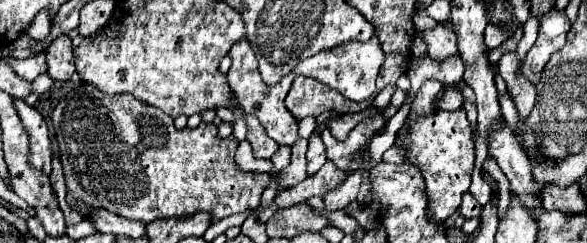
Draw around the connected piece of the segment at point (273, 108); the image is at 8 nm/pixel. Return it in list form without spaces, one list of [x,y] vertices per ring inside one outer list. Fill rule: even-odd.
[[[242,39],[240,43],[236,43],[236,47],[232,47],[230,57],[232,57],[232,67],[230,67],[230,71],[228,71],[226,77],[228,77],[228,85],[230,85],[230,89],[232,89],[234,97],[236,97],[236,101],[240,103],[240,107],[244,109],[244,113],[258,117],[258,121],[260,121],[260,125],[264,127],[266,135],[272,137],[278,145],[292,145],[292,143],[298,139],[298,121],[294,119],[292,113],[288,113],[286,105],[284,105],[284,99],[286,99],[286,95],[288,95],[288,91],[290,91],[290,87],[292,87],[292,81],[294,81],[298,75],[304,75],[304,77],[320,77],[320,57],[310,57],[310,59],[306,59],[306,61],[300,61],[298,67],[296,67],[292,73],[288,73],[280,83],[276,83],[276,85],[272,85],[272,87],[268,87],[268,85],[262,81],[262,77],[260,77],[260,73],[258,73],[256,57],[252,55],[252,49],[250,49],[250,45],[248,45],[246,39]],[[308,61],[318,65],[318,67],[316,67],[318,73],[314,73],[314,67],[306,65]]]

